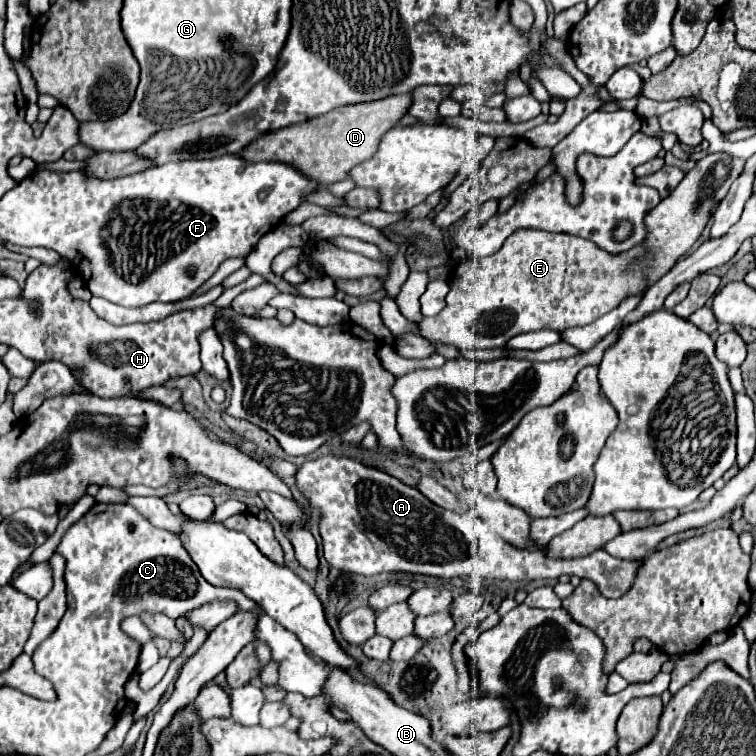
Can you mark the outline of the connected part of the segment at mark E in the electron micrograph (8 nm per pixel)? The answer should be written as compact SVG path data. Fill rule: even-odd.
M724 152L718 154L706 154L696 162L696 166L688 172L692 174L692 186L694 192L680 192L680 184L660 200L652 212L644 216L646 224L646 238L642 244L636 244L628 252L610 254L596 246L592 240L572 236L572 234L552 234L544 230L528 230L520 228L512 236L506 238L502 248L484 258L470 258L466 262L456 264L450 276L450 292L446 296L446 308L434 316L426 318L420 324L422 336L426 340L452 344L456 348L502 348L506 342L518 334L524 332L536 332L536 330L568 330L576 326L592 324L596 318L604 316L604 312L614 310L620 300L626 300L628 296L642 296L660 276L664 276L680 256L684 256L700 238L704 226L710 220L710 210L720 202L728 190L730 184L740 176L744 168L744 160L736 160L728 154L728 162L724 160Z

